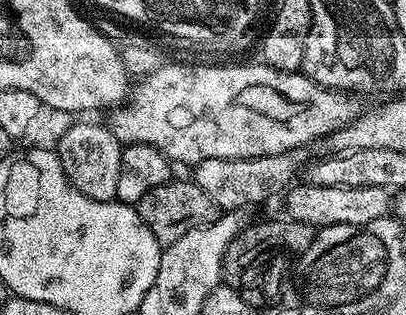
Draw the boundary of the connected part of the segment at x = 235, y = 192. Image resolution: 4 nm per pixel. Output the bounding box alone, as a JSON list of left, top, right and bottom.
[193,149,308,211]

